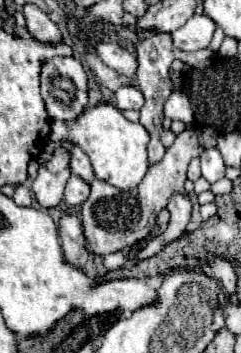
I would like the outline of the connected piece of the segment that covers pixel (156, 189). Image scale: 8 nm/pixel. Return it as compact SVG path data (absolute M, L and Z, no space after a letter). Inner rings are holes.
M181 131L175 137L175 143L167 149L165 157L161 163L151 165L147 175L141 179L141 183L133 189L121 191L111 187L109 183L95 179L91 183L91 195L89 199L81 205L81 221L83 221L83 235L89 243L89 249L97 257L105 257L115 251L123 251L127 247L137 245L143 241L155 227L157 223L157 213L161 213L169 201L169 197L179 191L183 193L183 183L185 183L185 171L187 165L193 157L199 153L199 143L195 131Z

